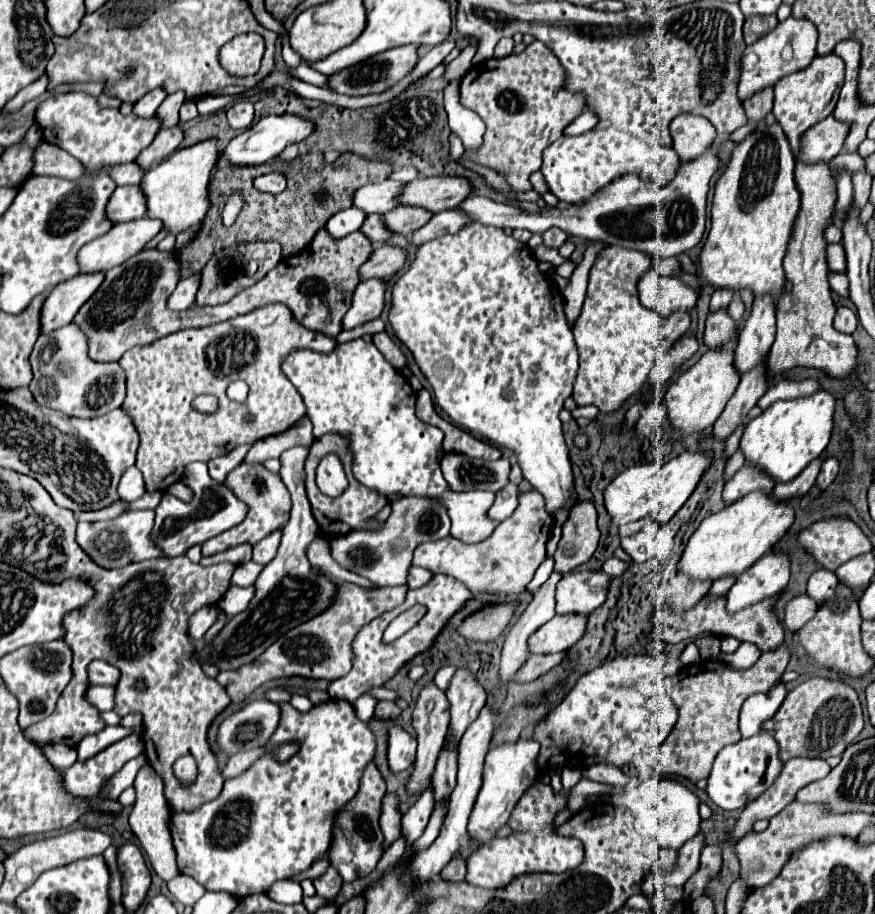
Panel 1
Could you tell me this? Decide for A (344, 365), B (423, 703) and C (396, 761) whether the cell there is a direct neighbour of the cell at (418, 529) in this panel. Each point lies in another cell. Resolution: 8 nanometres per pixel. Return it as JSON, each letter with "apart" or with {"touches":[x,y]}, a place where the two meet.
{"A":{"touches":[430,497]},"B":"apart","C":"apart"}

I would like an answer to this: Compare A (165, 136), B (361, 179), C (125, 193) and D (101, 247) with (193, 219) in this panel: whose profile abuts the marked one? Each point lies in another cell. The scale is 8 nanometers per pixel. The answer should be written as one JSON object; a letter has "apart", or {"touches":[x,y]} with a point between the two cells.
{"A":{"touches":[163,159]},"B":{"touches":[208,196]},"C":{"touches":[145,198]},"D":{"touches":[156,218]}}

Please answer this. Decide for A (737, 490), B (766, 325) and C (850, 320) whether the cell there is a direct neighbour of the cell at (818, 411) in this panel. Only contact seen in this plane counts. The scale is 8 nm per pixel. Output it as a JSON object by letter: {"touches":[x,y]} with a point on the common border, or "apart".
{"A":{"touches":[761,471]},"B":"apart","C":"apart"}

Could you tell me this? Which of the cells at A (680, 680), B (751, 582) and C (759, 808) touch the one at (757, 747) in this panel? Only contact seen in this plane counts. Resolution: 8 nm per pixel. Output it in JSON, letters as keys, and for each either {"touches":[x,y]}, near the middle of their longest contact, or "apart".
{"A":{"touches":[718,752]},"B":"apart","C":{"touches":[765,789]}}

